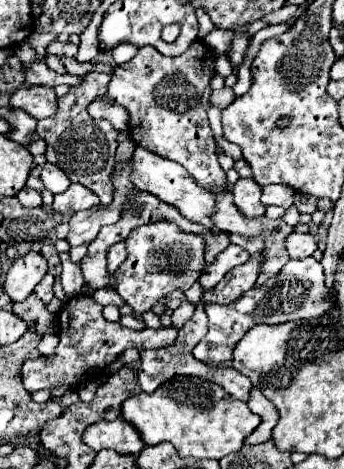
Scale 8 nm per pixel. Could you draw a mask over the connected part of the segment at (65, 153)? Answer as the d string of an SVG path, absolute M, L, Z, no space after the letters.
M85 74L79 86L69 88L69 92L61 96L57 114L53 118L37 122L37 134L47 142L47 162L57 164L71 182L79 182L93 190L101 198L103 206L107 206L113 200L111 172L115 166L117 130L107 120L93 120L87 112L87 104L107 92L109 80L111 74Z

